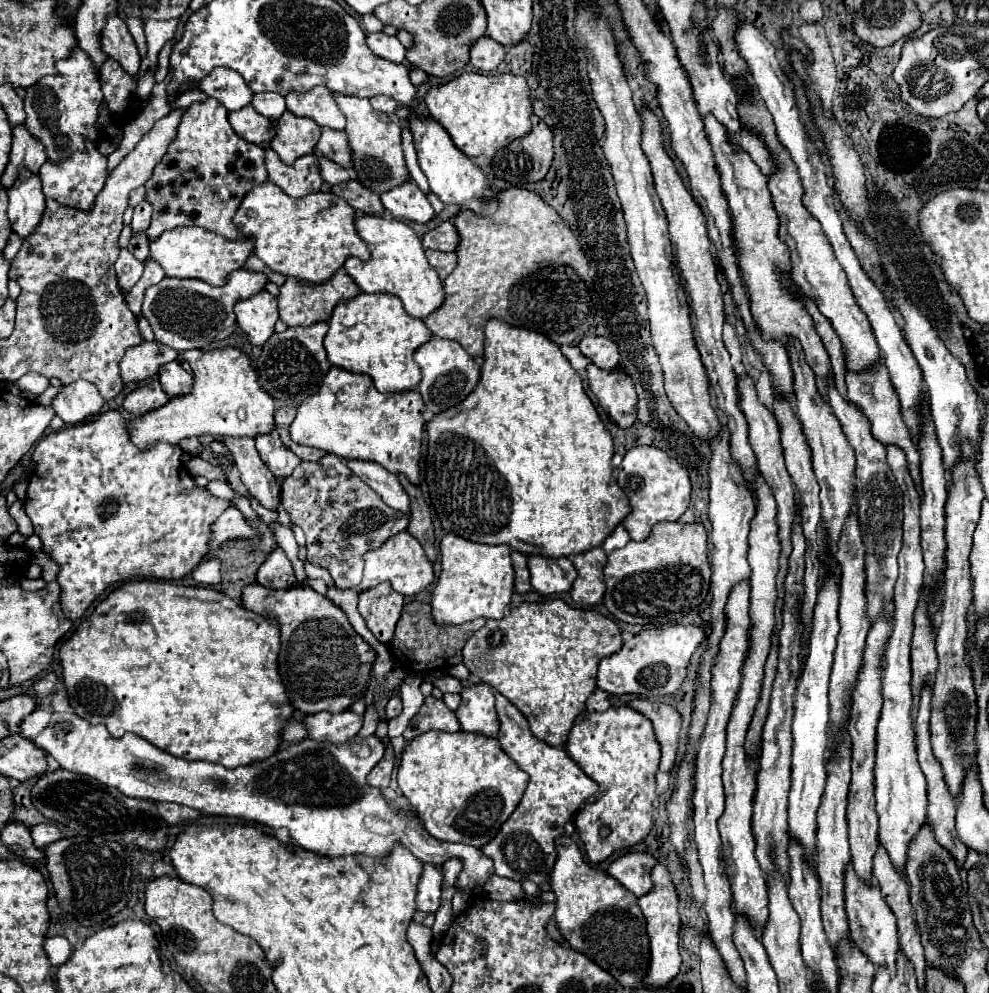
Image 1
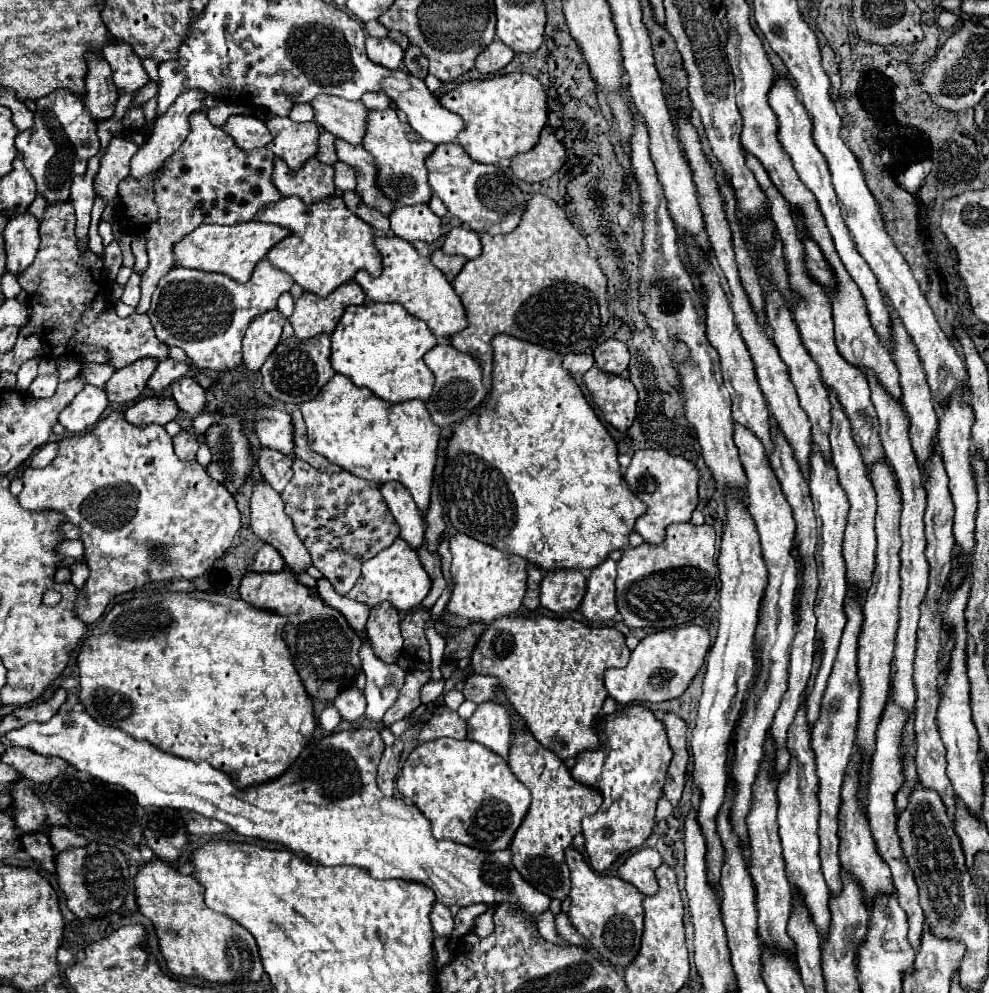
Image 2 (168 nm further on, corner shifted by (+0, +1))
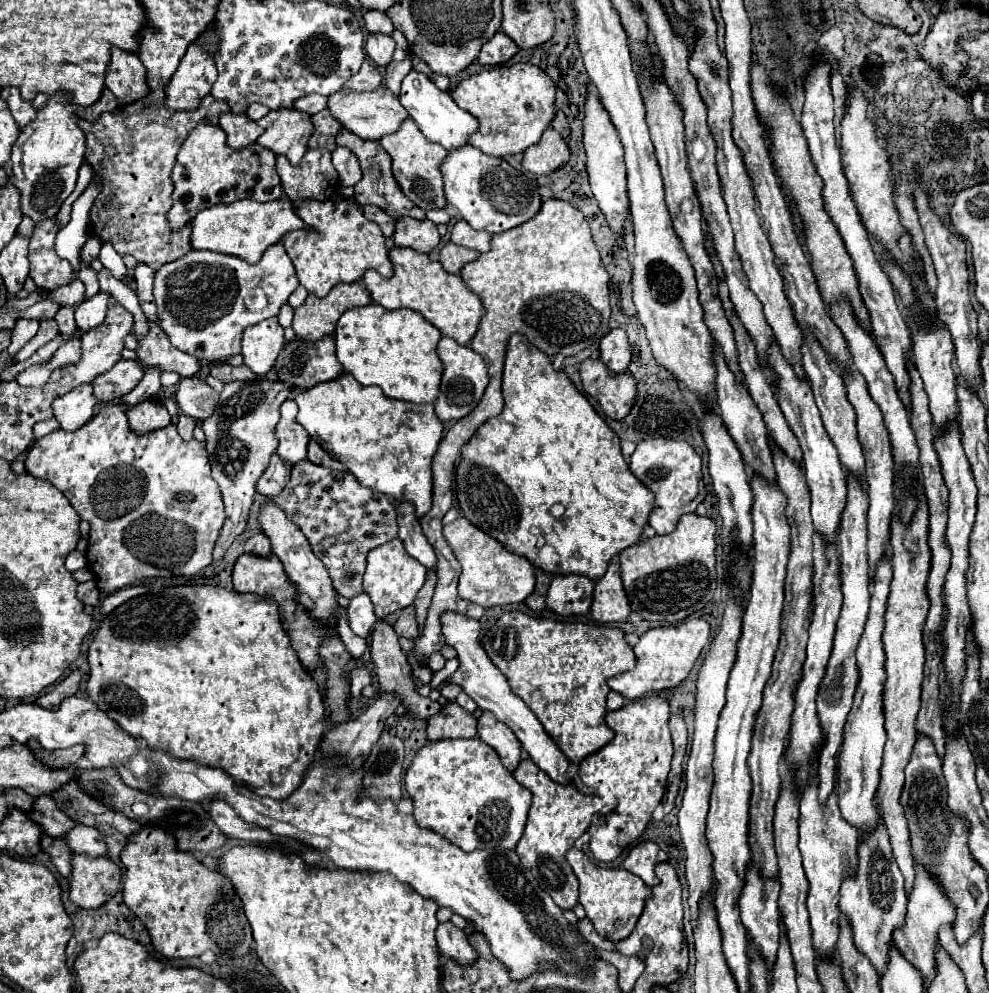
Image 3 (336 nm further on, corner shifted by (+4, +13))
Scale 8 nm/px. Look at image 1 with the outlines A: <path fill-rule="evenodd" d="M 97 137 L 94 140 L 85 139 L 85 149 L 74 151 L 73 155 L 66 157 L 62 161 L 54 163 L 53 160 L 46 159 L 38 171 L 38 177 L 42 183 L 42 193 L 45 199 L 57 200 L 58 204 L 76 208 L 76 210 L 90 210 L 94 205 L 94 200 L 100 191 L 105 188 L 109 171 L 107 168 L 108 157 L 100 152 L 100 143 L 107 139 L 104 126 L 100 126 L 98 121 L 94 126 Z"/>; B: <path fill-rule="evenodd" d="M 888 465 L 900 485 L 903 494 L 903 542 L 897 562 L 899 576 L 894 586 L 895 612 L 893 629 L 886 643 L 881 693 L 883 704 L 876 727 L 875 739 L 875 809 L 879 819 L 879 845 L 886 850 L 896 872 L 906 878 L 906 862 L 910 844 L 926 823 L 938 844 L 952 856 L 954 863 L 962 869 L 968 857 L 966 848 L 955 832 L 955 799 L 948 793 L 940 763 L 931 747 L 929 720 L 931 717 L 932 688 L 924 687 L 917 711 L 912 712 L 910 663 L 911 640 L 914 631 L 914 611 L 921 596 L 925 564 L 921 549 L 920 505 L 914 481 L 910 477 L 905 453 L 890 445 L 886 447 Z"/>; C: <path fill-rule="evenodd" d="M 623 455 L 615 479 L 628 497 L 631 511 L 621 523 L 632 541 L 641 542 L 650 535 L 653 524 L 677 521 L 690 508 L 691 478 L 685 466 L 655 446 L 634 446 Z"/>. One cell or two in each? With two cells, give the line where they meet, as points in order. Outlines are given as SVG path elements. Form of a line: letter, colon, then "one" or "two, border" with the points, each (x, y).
A: one
B: two, border (914, 712), (912, 728), (914, 730), (916, 759), (926, 780), (927, 822)
C: one

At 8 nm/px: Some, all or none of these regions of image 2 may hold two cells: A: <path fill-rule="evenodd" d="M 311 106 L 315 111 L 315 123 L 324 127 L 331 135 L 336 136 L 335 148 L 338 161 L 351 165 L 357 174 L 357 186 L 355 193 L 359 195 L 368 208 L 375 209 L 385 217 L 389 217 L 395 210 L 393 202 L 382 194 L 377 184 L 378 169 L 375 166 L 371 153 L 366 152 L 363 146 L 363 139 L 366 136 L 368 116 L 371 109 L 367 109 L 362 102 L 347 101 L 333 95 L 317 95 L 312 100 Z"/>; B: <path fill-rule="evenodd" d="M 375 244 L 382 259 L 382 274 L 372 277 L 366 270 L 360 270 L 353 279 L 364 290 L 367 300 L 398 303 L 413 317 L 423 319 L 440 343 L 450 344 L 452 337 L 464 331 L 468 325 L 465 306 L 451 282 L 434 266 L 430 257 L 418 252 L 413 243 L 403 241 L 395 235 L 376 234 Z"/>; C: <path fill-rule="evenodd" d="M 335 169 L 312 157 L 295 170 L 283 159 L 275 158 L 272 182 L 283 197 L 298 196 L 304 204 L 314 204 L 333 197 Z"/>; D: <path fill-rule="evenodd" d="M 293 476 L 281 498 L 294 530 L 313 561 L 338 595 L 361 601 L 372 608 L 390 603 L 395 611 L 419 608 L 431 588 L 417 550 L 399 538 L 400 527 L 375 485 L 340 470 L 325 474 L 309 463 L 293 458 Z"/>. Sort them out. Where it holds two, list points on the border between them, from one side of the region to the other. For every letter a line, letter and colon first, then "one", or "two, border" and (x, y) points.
A: two, border (336, 138), (342, 138), (352, 144), (362, 145)
B: one
C: one
D: two, border (398, 538), (385, 549), (371, 556), (361, 566), (360, 576), (347, 595)

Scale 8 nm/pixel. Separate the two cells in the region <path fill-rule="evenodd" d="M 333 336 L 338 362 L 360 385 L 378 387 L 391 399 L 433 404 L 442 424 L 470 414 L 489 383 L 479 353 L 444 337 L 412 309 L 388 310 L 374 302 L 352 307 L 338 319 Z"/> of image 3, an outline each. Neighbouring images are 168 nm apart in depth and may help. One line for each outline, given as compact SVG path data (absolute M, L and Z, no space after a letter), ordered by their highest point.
M371 302L369 305L347 309L338 319L333 336L338 362L344 372L350 373L360 385L378 387L391 399L430 404L436 400L443 372L443 364L436 348L443 335L422 314L408 308L388 310Z
M442 336L438 340L436 351L442 361L443 372L433 407L435 415L444 424L458 421L472 412L488 386L489 376L483 357L472 350L470 346L460 345L453 339Z

